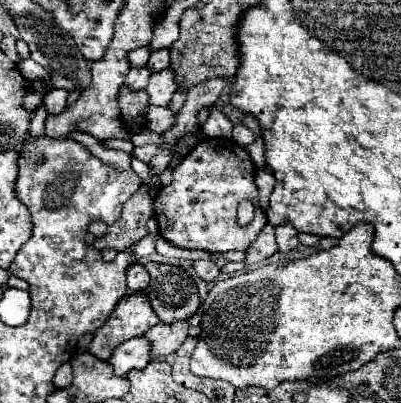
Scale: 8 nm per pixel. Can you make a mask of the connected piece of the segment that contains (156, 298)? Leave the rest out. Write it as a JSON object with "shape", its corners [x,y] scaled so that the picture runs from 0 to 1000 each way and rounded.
{"shape":[[[367,653],[377,682],[367,737],[406,801],[471,792],[496,767],[496,727],[481,687],[436,658]]]}

